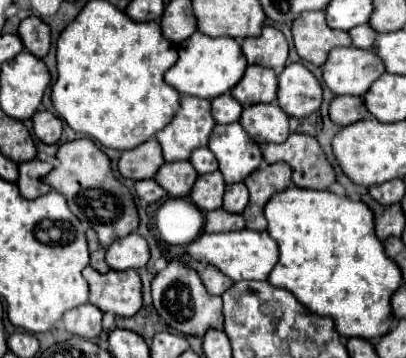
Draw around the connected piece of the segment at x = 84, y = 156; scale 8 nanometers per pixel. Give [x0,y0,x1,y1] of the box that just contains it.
[44,139,140,273]

